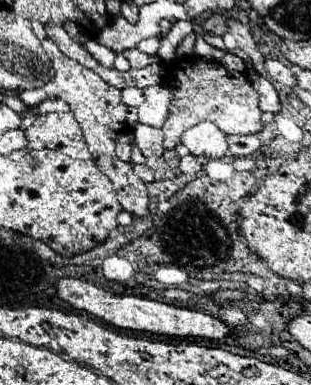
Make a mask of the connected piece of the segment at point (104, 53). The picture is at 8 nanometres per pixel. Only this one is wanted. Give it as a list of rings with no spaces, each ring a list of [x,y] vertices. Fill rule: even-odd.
[[[86,40],[84,44],[82,44],[96,60],[98,60],[98,64],[100,66],[106,66],[106,68],[112,68],[112,64],[114,64],[114,58],[116,58],[116,52],[114,50],[110,50],[110,48],[106,48],[106,46],[102,46],[102,44],[98,44],[96,40]]]

